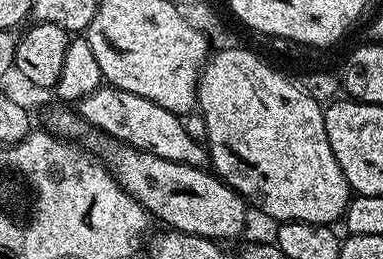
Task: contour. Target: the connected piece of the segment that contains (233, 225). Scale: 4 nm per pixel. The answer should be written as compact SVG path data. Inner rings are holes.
M57 108L61 109L53 109L49 113L48 132L74 143L86 136L84 144L104 161L114 179L148 211L150 218L157 220L158 217L165 224L162 226L218 243L226 243L225 241L244 231L247 202L216 173L200 165L171 163L171 159L159 159L159 155L151 155L147 151L126 145L124 141L91 131L90 125L72 108Z

